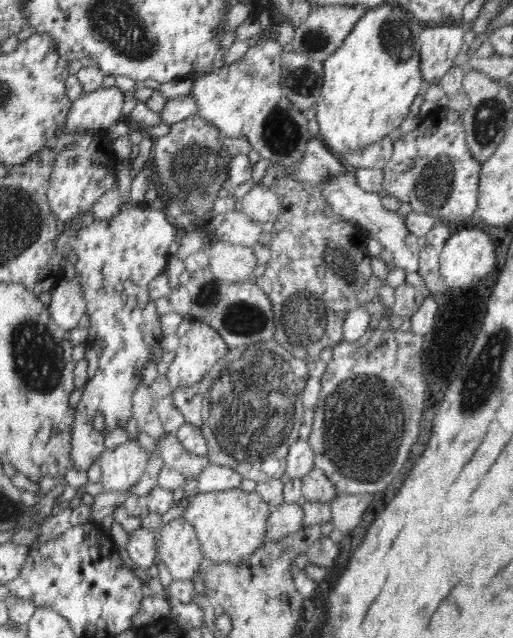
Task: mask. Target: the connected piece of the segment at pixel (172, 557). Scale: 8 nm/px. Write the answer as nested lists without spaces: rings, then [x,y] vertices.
[[[183,517],[157,531],[157,552],[175,580],[194,580],[206,563],[194,526]]]

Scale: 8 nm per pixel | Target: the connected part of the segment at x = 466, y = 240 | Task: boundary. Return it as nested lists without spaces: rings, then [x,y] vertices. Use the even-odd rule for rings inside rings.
[[[453,227],[439,256],[439,272],[449,288],[474,285],[494,266],[492,238],[478,230]]]

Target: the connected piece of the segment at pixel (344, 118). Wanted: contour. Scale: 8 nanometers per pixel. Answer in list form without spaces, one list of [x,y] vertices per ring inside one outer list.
[[[389,1],[382,6],[366,11],[364,16],[352,27],[350,34],[346,36],[346,39],[344,39],[344,43],[340,46],[340,48],[338,48],[336,52],[332,53],[331,56],[323,63],[324,80],[319,100],[315,105],[316,119],[320,125],[319,132],[322,134],[323,142],[333,154],[341,157],[348,152],[365,147],[366,145],[371,145],[373,142],[380,140],[383,136],[390,134],[394,128],[400,127],[408,114],[410,114],[410,106],[416,98],[416,95],[418,93],[422,93],[426,86],[424,81],[422,81],[422,73],[420,73],[421,45],[419,44],[419,35],[423,26],[424,25],[421,22],[418,22],[418,20],[404,8],[401,8],[393,1]]]

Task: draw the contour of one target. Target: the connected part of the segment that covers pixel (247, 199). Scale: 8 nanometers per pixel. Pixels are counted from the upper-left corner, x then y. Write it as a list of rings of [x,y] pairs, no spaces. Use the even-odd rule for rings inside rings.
[[[262,184],[255,185],[250,192],[238,202],[238,208],[252,219],[264,222],[273,222],[280,210],[280,199],[275,190]]]

